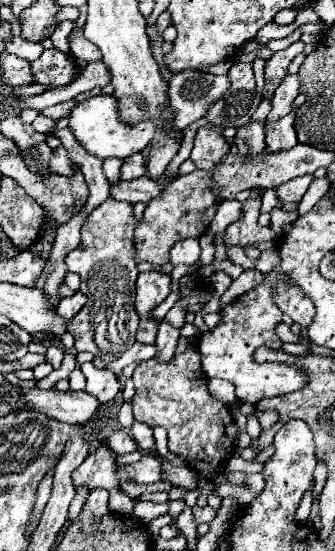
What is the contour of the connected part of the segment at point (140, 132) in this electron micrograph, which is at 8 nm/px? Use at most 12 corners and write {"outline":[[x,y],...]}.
{"outline":[[114,96],[80,102],[68,128],[98,158],[128,158],[154,120],[120,120]]}

